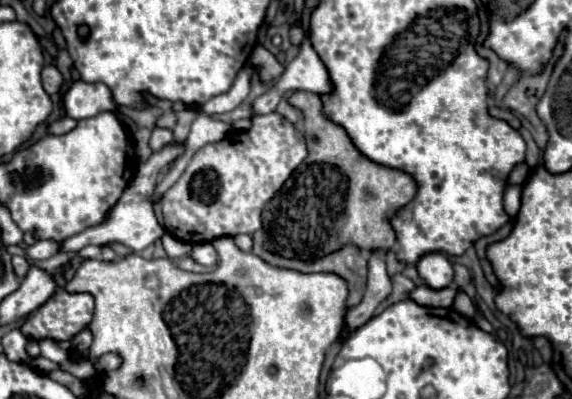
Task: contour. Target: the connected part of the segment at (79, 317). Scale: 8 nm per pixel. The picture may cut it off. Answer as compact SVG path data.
M57 277L57 283L59 283L59 287L57 287L55 295L45 305L41 305L35 313L31 313L29 319L25 321L25 325L21 327L25 337L35 339L35 341L53 339L53 341L63 343L63 341L73 339L93 319L93 297L89 293L75 293L75 295L67 293L65 287L63 287L63 283L65 283L63 277Z

